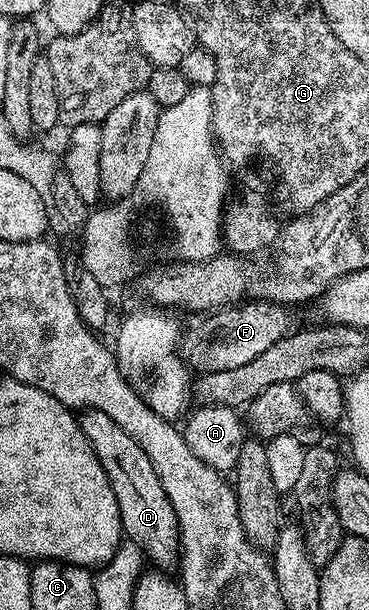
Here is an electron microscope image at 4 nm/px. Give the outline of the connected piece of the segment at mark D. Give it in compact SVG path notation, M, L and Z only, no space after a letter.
M85 408L77 416L84 437L92 445L100 465L104 465L104 473L108 473L108 481L112 485L112 493L116 493L116 505L120 509L122 534L131 539L143 556L150 559L155 568L163 573L170 573L179 566L182 542L178 532L176 513L168 495L164 493L164 485L160 485L160 477L156 477L156 469L152 469L152 461L148 461L148 453L112 421L112 417L100 413L100 409Z

